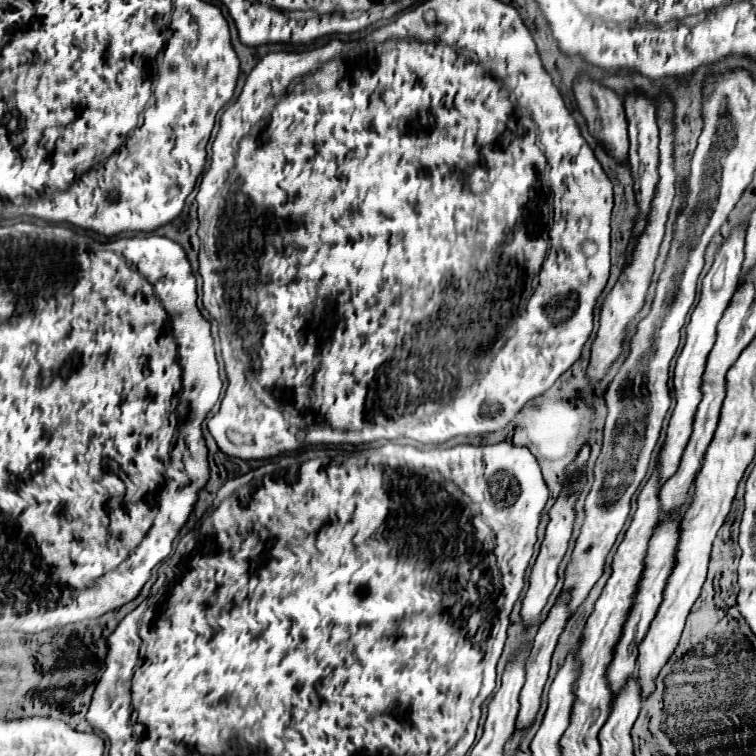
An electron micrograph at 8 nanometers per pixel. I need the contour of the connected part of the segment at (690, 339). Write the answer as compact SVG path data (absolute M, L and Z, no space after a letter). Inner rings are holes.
M740 222L736 226L732 226L730 234L724 238L722 246L718 248L716 256L714 256L714 264L710 268L710 272L704 276L702 282L702 296L700 302L696 304L690 322L686 326L686 344L678 356L676 368L674 368L674 396L676 396L676 406L668 424L668 434L666 434L666 446L660 452L660 476L662 482L666 482L678 468L678 460L686 448L686 440L690 438L690 424L694 422L694 412L698 408L698 400L702 400L702 374L706 368L706 356L714 346L716 340L716 324L722 318L722 312L726 310L732 294L736 292L738 286L738 278L740 278L740 270L742 270L742 262L744 262L744 240L746 240L746 230L748 230L748 222Z

